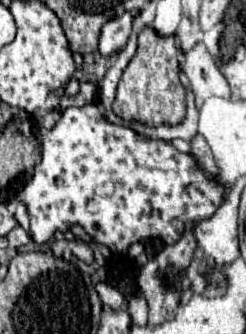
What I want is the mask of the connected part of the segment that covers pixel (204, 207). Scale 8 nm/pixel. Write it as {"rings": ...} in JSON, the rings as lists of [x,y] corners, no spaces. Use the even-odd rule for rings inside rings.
{"rings":[[[94,104],[66,108],[52,130],[40,132],[40,146],[42,160],[34,168],[32,180],[18,194],[18,200],[28,208],[30,238],[36,244],[48,242],[56,230],[68,230],[74,224],[80,224],[94,242],[116,252],[124,252],[130,244],[150,238],[174,244],[186,226],[210,218],[222,204],[222,186],[208,178],[190,154],[178,152],[164,140],[144,138],[132,128],[108,122]]]}

